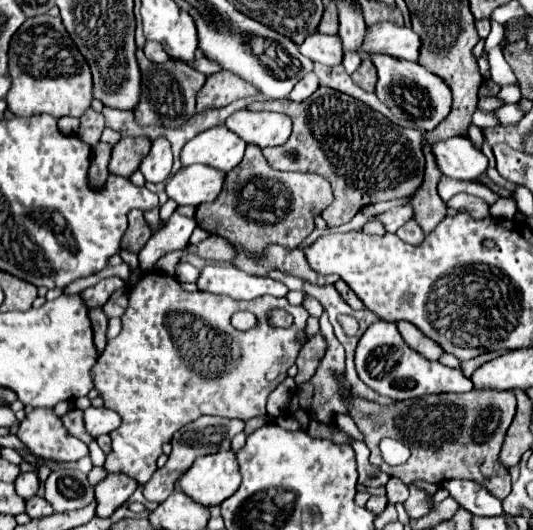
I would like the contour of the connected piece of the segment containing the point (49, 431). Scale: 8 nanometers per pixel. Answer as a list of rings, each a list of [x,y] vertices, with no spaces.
[[[50,408],[32,410],[18,428],[18,438],[42,458],[76,462],[88,456],[88,446],[70,436],[62,420]]]

